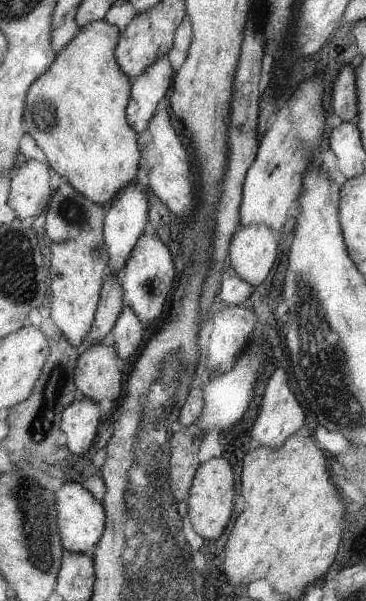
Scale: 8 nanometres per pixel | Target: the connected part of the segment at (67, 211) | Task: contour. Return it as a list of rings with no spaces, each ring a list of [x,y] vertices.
[[[63,184],[53,196],[45,218],[47,219],[45,220],[47,235],[44,243],[51,249],[51,264],[49,264],[49,279],[52,286],[51,319],[71,345],[83,348],[84,339],[95,322],[96,309],[99,307],[105,276],[112,272],[108,268],[108,252],[103,244],[103,207],[76,192],[71,185]]]

